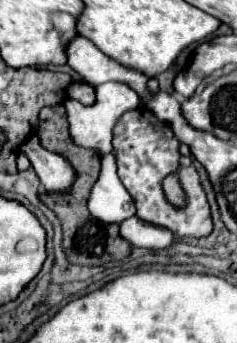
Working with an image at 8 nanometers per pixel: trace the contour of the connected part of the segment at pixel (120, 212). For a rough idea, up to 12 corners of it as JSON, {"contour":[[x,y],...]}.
{"contour":[[115,153],[101,161],[101,177],[87,201],[103,223],[121,223],[137,213],[117,177]]}

